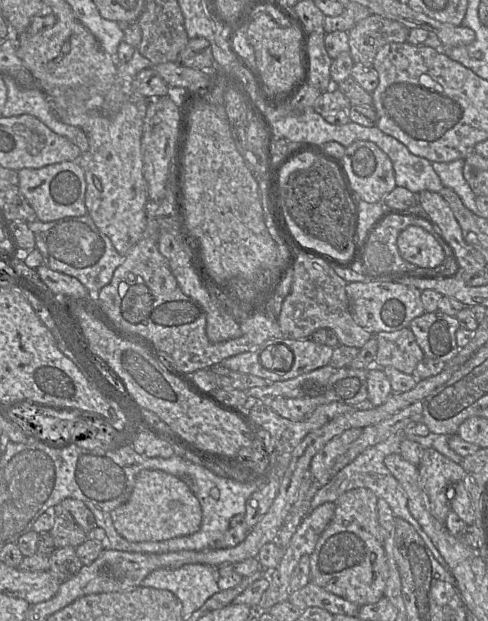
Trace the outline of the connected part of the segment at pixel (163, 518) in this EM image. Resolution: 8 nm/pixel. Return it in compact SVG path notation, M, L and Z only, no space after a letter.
M160 470L138 473L129 499L111 512L116 531L129 542L163 541L196 533L202 524L202 509L188 485Z

